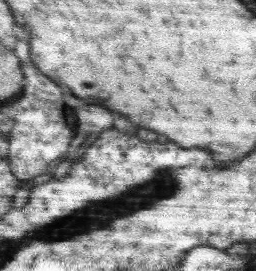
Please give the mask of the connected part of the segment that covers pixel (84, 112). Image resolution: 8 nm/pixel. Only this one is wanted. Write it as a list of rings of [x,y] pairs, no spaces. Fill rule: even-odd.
[[[73,100],[73,109],[77,118],[76,131],[87,133],[87,140],[96,139],[103,131],[109,131],[111,125],[111,111],[99,105],[87,105],[83,101]]]

